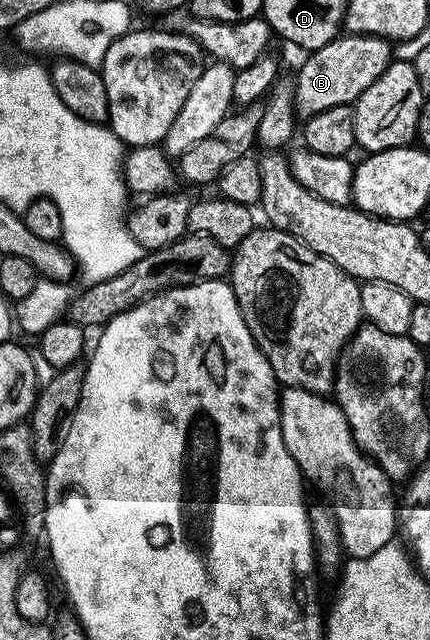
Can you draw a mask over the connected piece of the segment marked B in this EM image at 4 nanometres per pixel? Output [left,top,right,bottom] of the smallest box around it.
[295,34,394,119]

